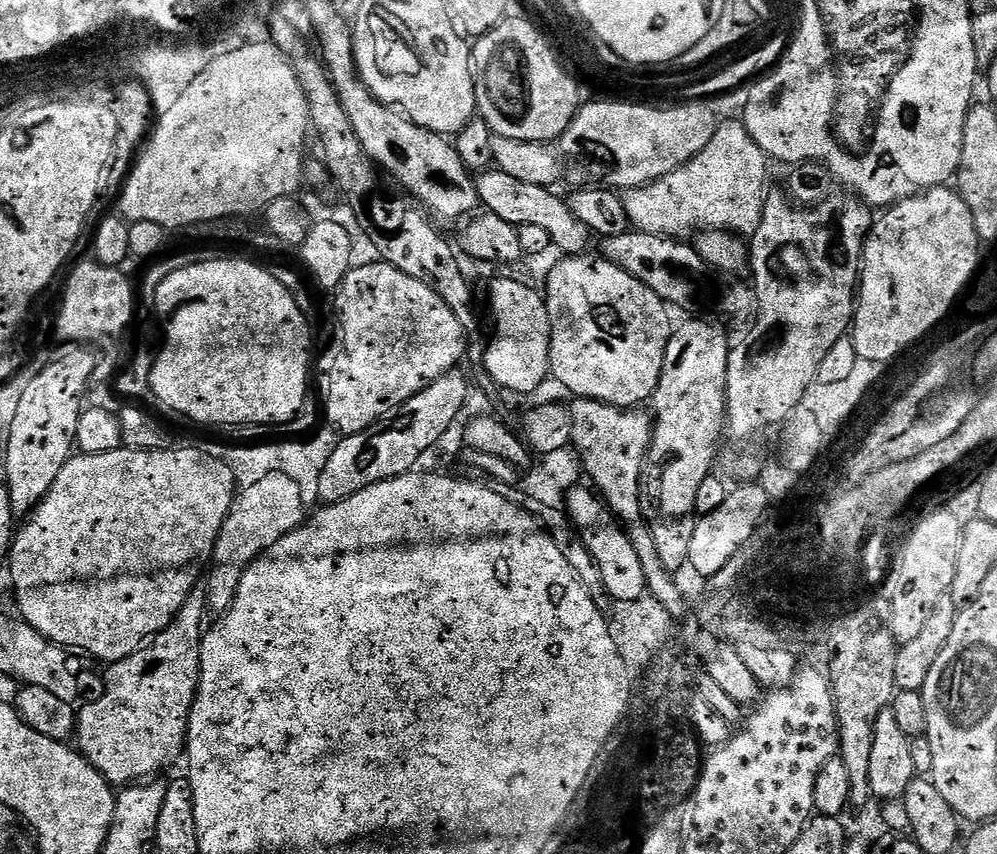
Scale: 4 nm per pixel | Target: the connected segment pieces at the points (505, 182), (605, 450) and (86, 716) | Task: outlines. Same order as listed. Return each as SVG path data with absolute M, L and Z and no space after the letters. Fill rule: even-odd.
M499 170L481 171L475 177L476 193L480 195L480 204L489 212L493 212L502 222L510 222L517 226L525 224L526 226L538 226L550 234L553 245L561 248L565 257L578 256L589 251L588 239L590 233L578 218L568 208L563 199L552 193L551 187L534 182L522 182L510 174Z
M580 398L575 403L570 408L571 447L583 471L593 480L591 483L595 491L611 508L612 515L619 519L621 525L627 526L626 531L638 554L638 562L642 562L642 574L646 574L647 595L661 603L673 618L683 617L685 606L675 586L673 573L664 571L662 558L658 558L658 549L654 546L654 538L648 533L648 526L642 522L640 514L640 471L644 465L644 455L652 441L653 417L647 411L640 412L644 410L616 408L613 404L603 404L600 400Z
M197 586L186 598L186 602L182 606L182 610L178 610L178 614L174 618L174 622L170 622L170 626L166 626L166 630L162 630L158 635L152 637L151 641L138 649L134 654L130 654L126 658L117 660L107 665L108 673L105 674L104 680L102 676L102 691L97 695L96 699L85 703L79 709L76 718L76 730L74 733L75 743L78 745L80 755L85 756L101 774L108 779L108 783L113 786L134 785L137 782L147 781L149 778L159 777L163 768L168 768L176 759L181 759L182 753L186 748L188 739L188 719L190 718L190 710L196 701L196 691L200 685L200 643L204 641L206 631L206 623L204 624L204 615L209 615L208 606L208 590L207 587Z

